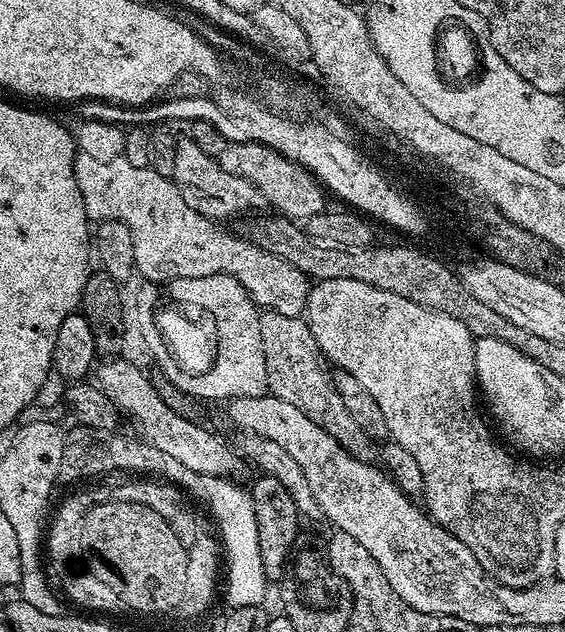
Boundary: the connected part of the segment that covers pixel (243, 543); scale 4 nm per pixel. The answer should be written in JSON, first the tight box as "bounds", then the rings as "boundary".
{"bounds":[203,477,267,607],"boundary":[[[206,477],[203,494],[209,504],[208,516],[215,526],[220,548],[223,550],[223,591],[233,607],[261,605],[265,597],[267,578],[263,571],[263,555],[259,551],[259,526],[255,524],[253,494],[248,488],[240,489],[236,480],[228,477]]]}

